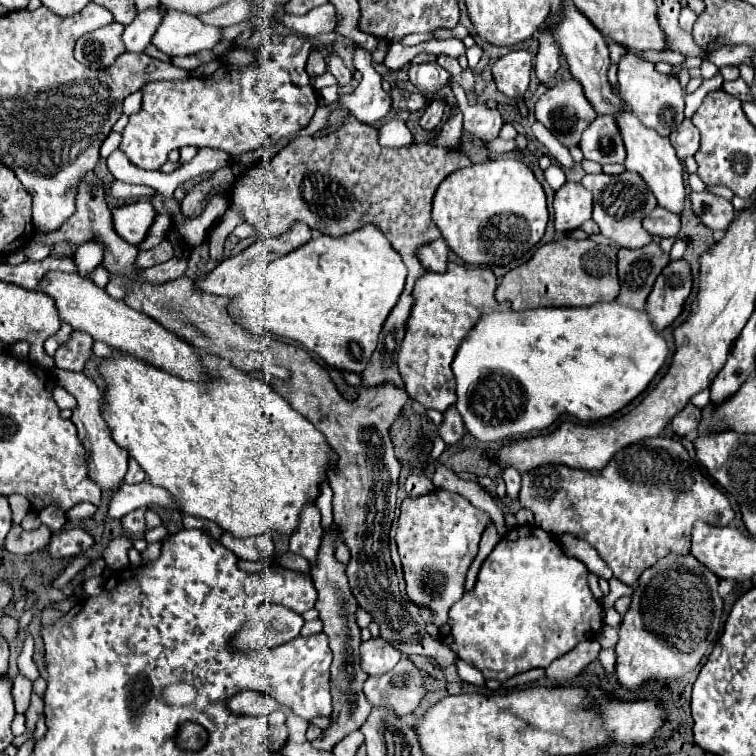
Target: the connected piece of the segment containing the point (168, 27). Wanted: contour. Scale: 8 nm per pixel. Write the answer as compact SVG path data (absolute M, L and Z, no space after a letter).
M167 12L151 44L169 56L191 56L203 50L211 50L221 40L223 28L209 26L189 14Z

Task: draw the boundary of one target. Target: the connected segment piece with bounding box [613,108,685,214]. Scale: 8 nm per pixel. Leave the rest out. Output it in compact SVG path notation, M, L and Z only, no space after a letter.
M627 108L619 110L617 114L613 114L617 128L621 132L625 150L627 150L627 160L625 160L625 168L629 172L637 172L645 178L647 186L653 190L657 204L665 206L667 210L673 210L675 214L681 214L683 210L683 202L685 202L685 182L683 182L683 166L675 154L675 148L671 146L669 138L659 136L655 130L649 130L645 126L641 126L639 118Z

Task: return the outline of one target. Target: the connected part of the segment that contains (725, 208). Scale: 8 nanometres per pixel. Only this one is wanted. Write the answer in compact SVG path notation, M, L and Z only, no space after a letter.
M691 192L691 210L699 220L713 232L721 232L729 226L733 220L733 204L721 196L709 194L709 192Z

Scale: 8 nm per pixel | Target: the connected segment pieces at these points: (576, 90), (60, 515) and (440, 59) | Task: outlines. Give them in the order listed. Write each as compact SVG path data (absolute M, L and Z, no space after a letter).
M569 80L569 82L559 82L553 88L549 88L537 102L535 106L535 118L545 124L545 128L565 146L565 148L573 148L579 146L581 142L581 134L583 130L593 122L595 118L595 110L593 106L587 102L581 84L577 80Z
M57 504L45 506L45 510L39 512L39 518L41 518L41 522L43 522L45 526L49 526L51 532L61 530L61 526L63 526L65 520L67 520L67 518L65 518L65 510L63 510L61 506L57 506Z
M445 54L437 56L437 64L443 66L451 76L459 76L459 74L463 72L463 68L461 68L459 62L457 62L457 58L451 58L451 56L445 56Z

